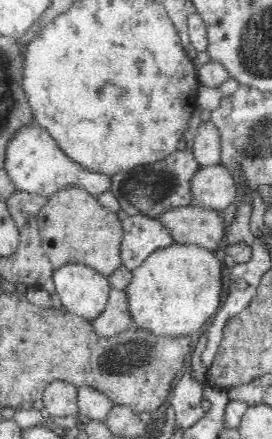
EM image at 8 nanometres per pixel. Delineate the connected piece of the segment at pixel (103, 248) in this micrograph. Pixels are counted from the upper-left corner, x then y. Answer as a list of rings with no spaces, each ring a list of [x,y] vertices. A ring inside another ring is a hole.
[[[78,186],[64,187],[55,192],[37,216],[40,248],[55,273],[67,264],[82,264],[109,277],[121,265],[122,222],[115,212],[109,212],[95,195]]]

